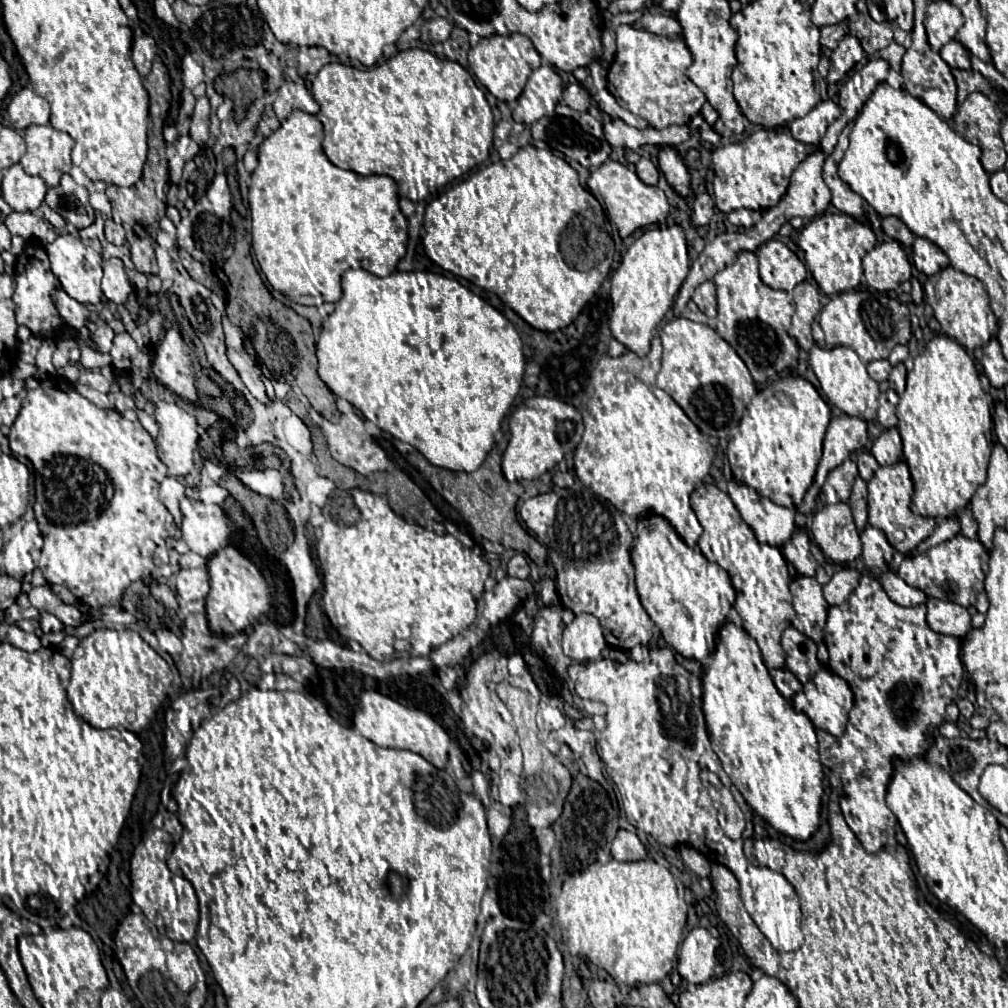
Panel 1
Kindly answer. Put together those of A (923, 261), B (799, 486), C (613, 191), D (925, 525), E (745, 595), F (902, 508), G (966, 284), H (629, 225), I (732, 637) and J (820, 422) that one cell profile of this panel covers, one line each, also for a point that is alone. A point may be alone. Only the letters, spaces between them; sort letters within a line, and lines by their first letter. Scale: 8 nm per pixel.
A
B J
C H
D F
E
G
I

